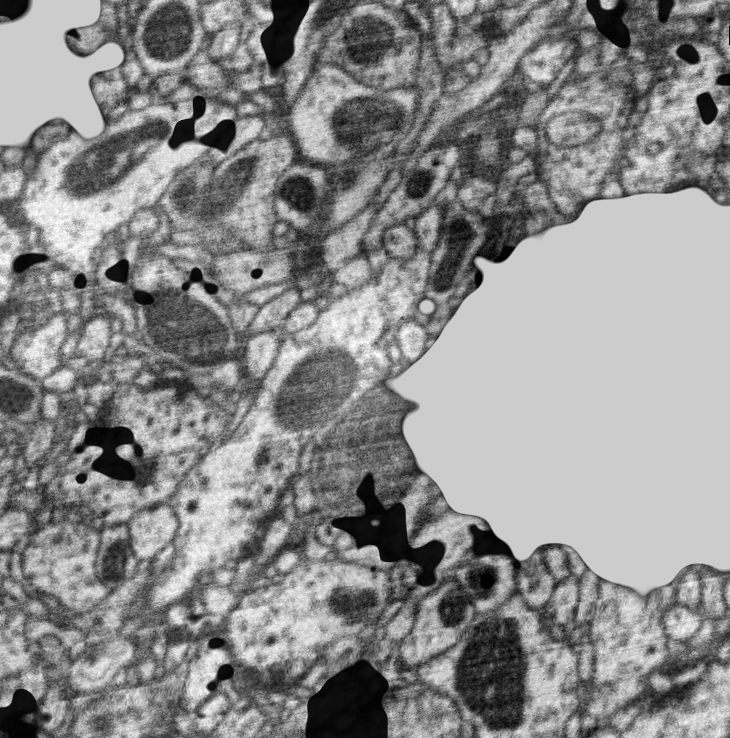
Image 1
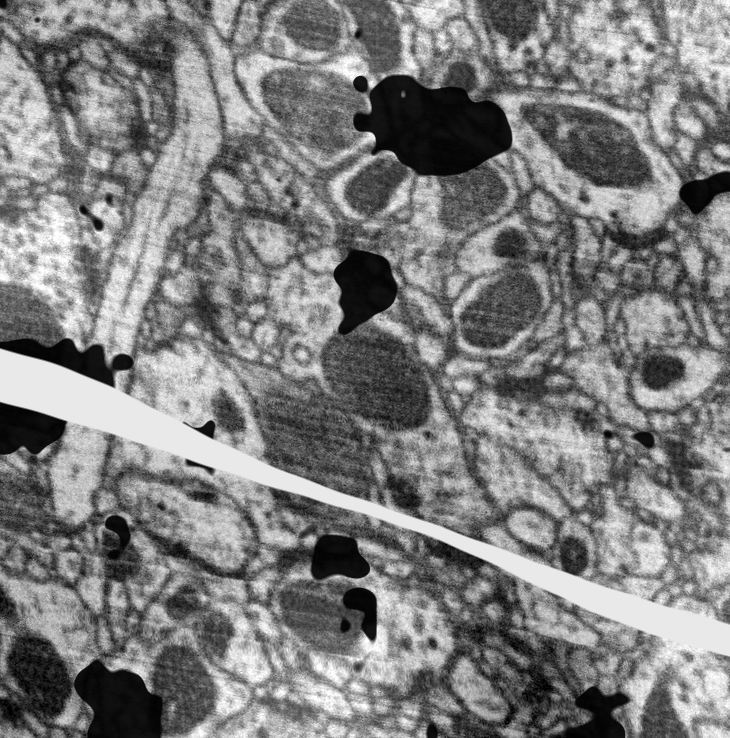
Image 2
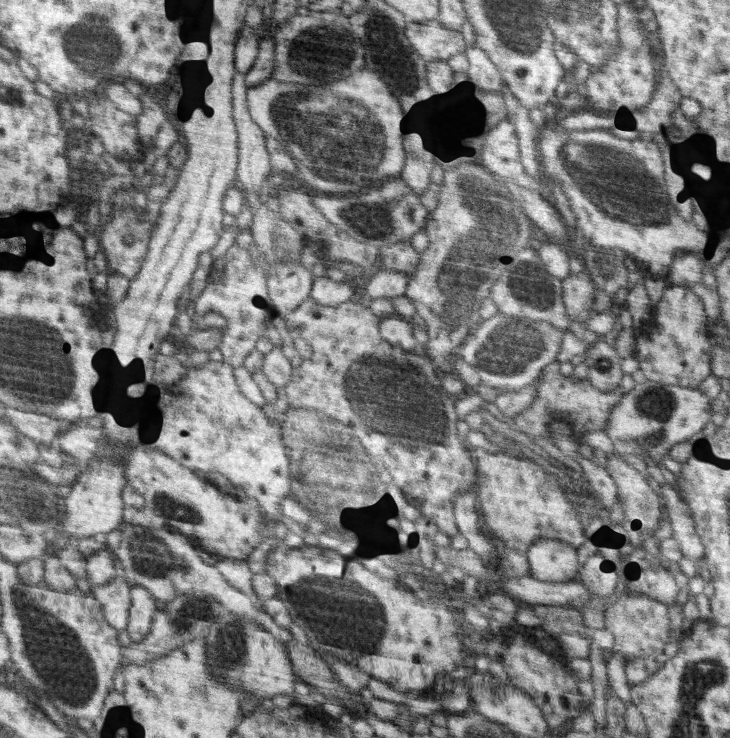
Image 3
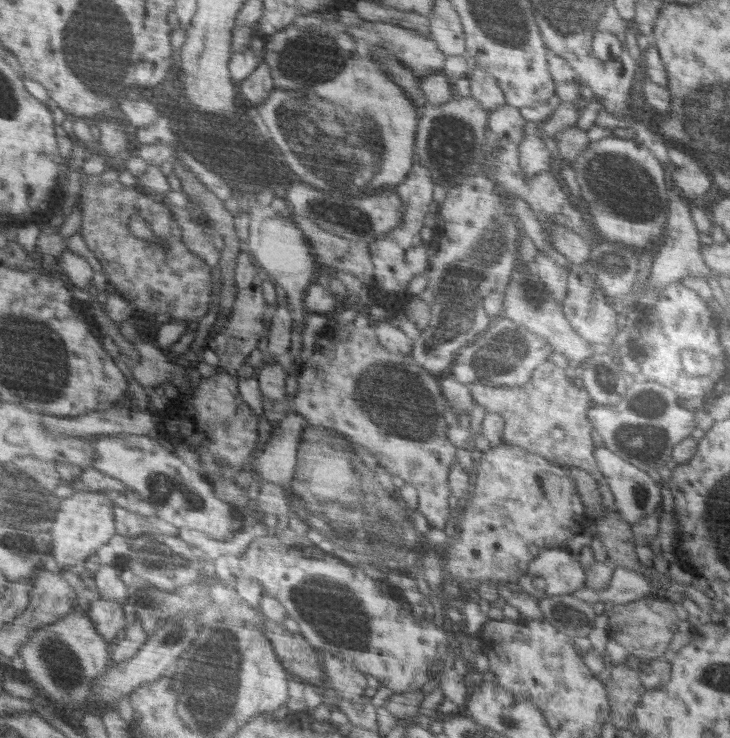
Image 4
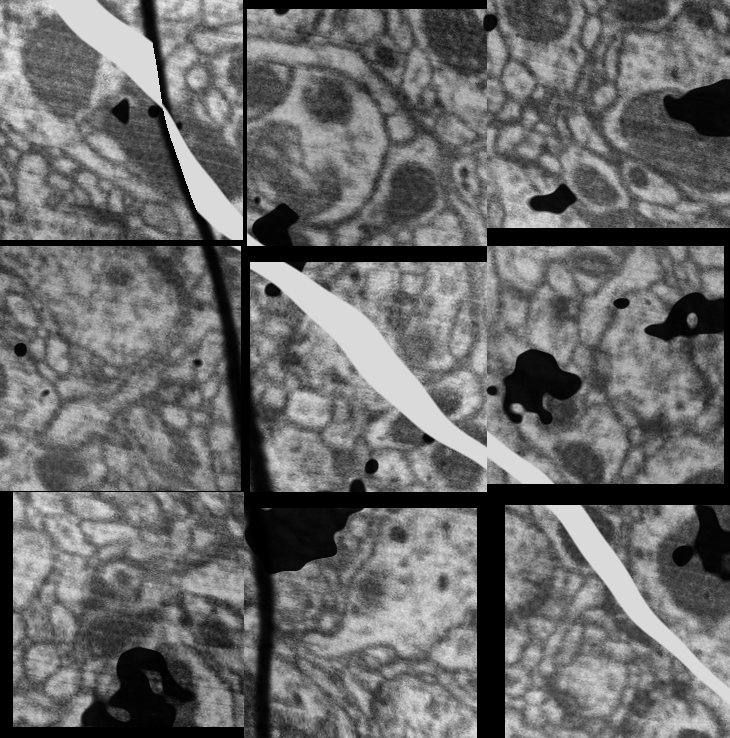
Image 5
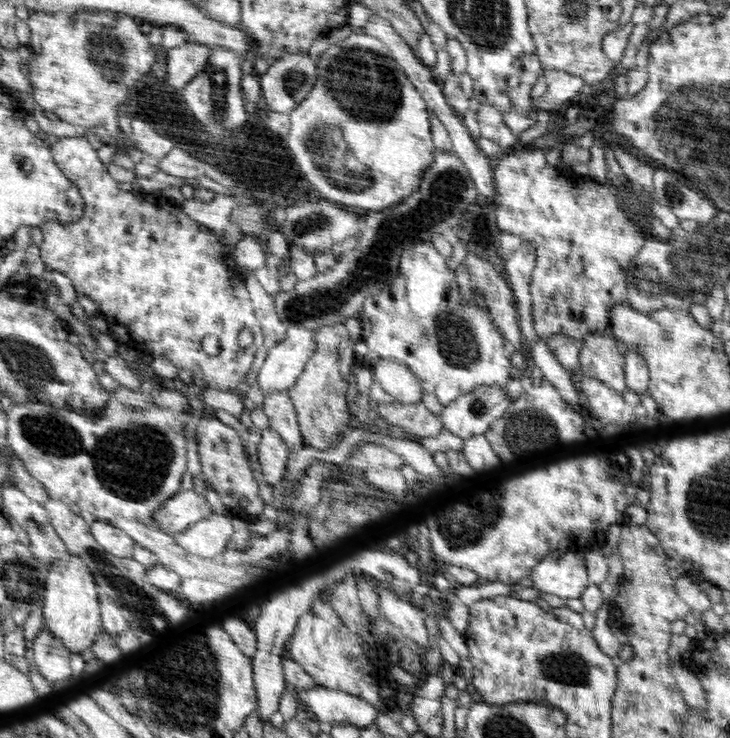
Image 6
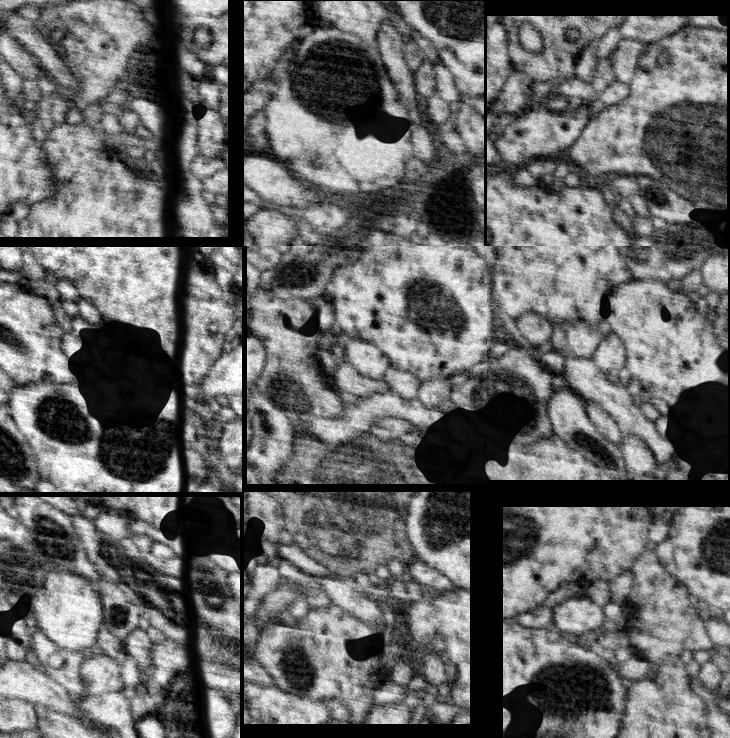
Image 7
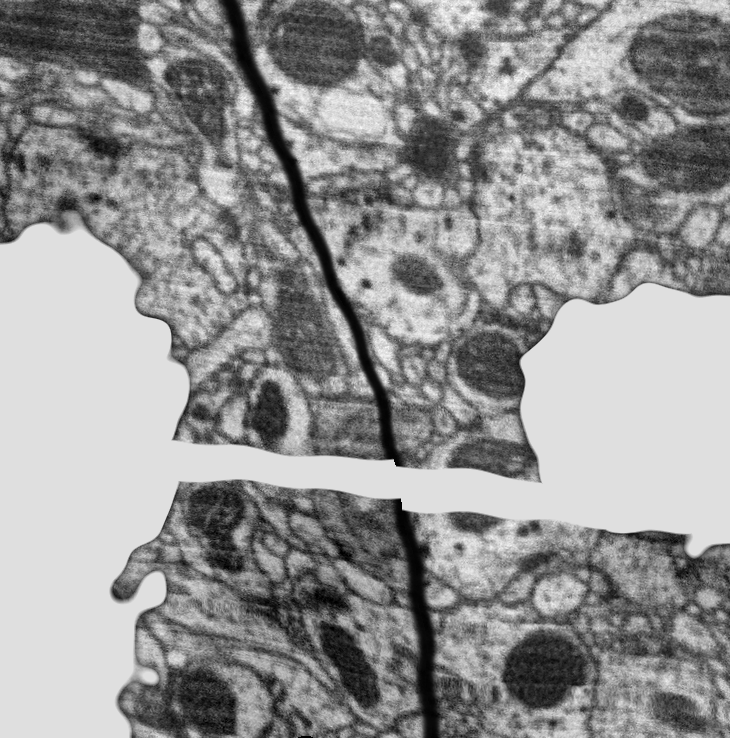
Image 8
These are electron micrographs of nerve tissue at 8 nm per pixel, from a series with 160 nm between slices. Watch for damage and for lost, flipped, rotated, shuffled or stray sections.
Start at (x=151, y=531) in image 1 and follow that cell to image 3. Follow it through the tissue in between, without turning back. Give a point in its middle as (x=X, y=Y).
(x=549, y=561)

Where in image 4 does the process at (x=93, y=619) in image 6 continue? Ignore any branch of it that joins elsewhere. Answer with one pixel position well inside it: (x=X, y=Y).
(x=86, y=522)

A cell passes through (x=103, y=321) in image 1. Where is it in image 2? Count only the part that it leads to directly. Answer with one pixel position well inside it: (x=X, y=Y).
(x=590, y=316)

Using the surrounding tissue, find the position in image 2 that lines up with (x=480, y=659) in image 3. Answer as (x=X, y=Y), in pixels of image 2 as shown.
(x=458, y=656)

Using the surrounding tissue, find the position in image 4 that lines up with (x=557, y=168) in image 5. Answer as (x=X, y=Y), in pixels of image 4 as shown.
(x=590, y=167)

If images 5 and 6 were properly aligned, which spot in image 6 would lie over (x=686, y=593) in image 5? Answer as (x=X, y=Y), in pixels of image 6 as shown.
(x=718, y=532)

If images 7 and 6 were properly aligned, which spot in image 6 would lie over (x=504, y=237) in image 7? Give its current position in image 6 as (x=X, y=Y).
(x=528, y=239)

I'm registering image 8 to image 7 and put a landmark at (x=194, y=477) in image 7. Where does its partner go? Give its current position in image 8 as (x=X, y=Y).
(x=209, y=430)

